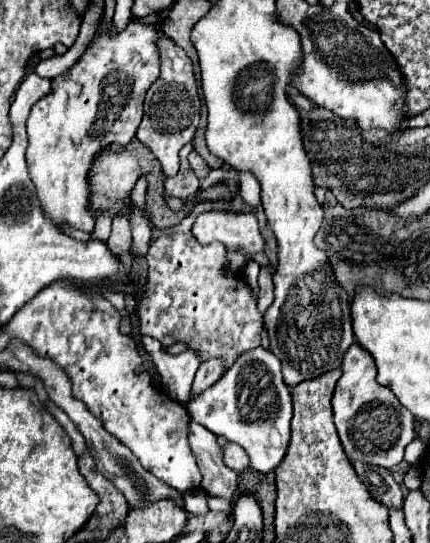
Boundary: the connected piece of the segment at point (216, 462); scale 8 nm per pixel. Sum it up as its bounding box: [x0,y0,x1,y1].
[190,423,238,501]

